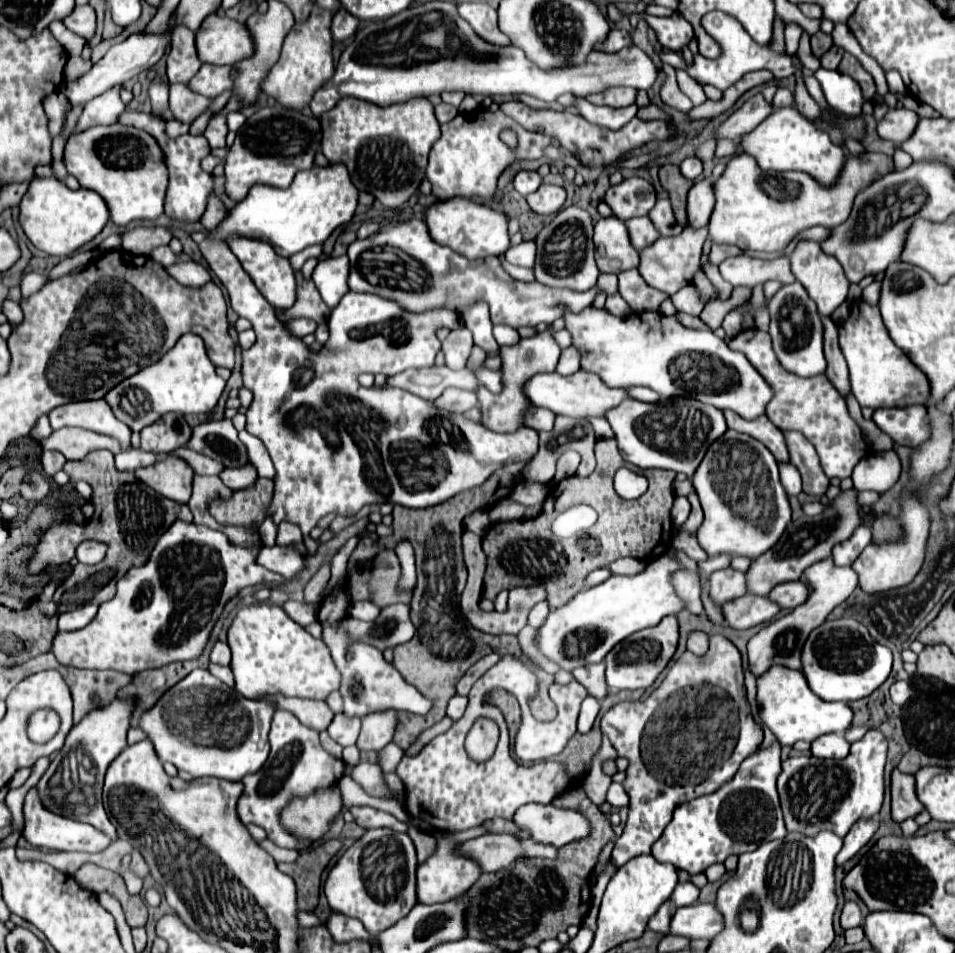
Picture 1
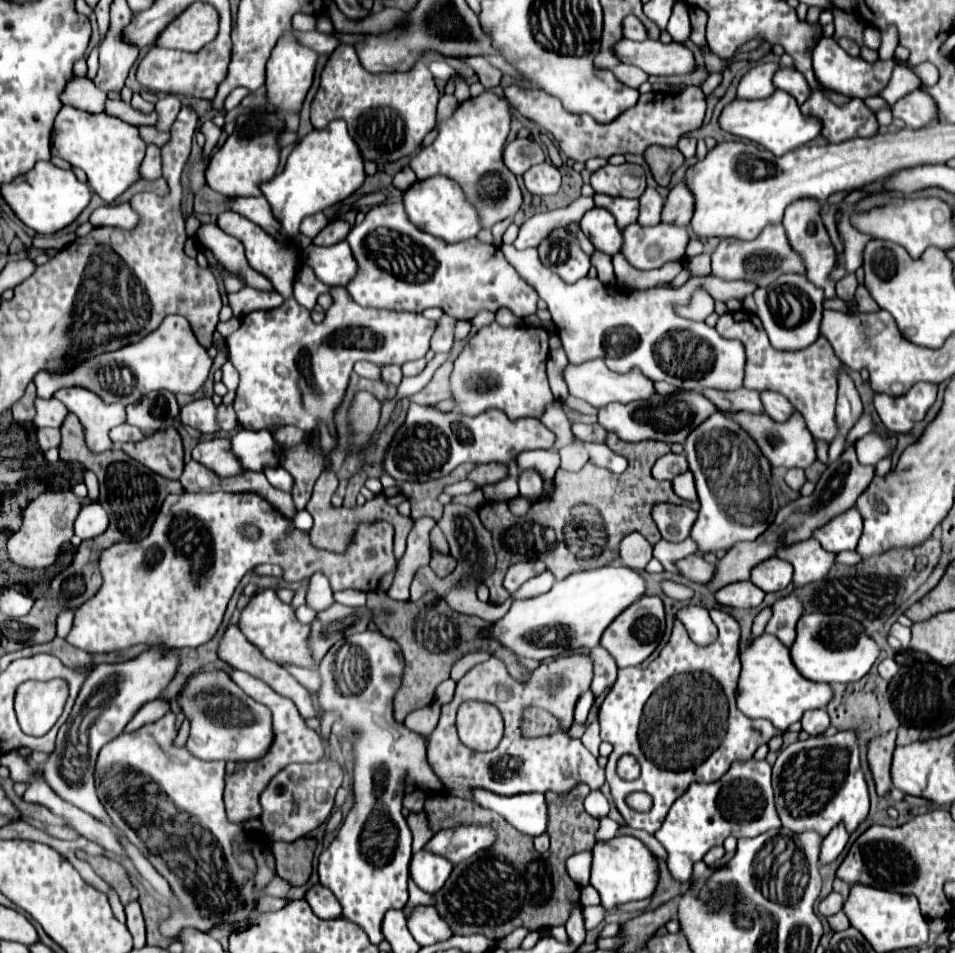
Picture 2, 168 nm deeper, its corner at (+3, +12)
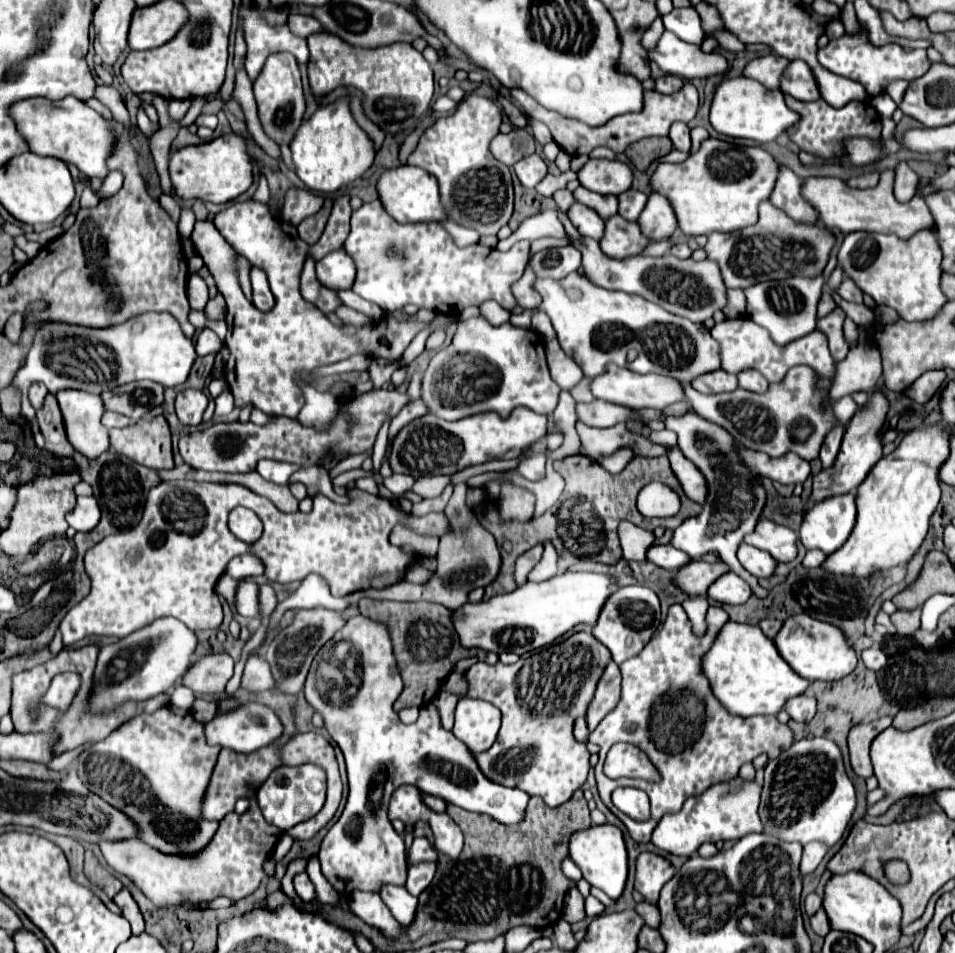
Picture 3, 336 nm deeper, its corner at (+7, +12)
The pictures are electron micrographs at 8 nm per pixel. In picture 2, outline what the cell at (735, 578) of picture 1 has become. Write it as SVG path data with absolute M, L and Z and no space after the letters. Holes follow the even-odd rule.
M689 555L681 561L675 563L675 567L679 569L679 573L683 577L687 577L689 581L695 581L695 583L707 583L711 579L711 573L715 571L715 565L707 563L701 555Z

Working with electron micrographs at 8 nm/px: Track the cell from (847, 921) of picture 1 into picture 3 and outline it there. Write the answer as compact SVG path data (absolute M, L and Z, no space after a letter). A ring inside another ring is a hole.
M817 893L807 895L807 899L805 899L805 911L807 911L809 915L813 915L815 911L819 911L821 907L823 907L823 897L821 897L821 895L817 895Z

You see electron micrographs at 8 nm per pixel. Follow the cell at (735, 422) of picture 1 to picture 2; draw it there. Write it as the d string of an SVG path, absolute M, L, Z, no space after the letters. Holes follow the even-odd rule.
M701 389L701 393L713 401L723 411L753 411L763 413L763 405L759 401L759 393L753 389L735 389L735 391L719 391L719 389Z

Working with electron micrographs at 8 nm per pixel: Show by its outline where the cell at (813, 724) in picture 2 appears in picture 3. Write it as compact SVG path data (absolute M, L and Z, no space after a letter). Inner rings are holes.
M799 695L799 697L793 697L787 701L785 705L785 711L791 715L793 721L801 721L801 723L809 723L813 717L815 717L815 711L817 711L817 701L813 695Z

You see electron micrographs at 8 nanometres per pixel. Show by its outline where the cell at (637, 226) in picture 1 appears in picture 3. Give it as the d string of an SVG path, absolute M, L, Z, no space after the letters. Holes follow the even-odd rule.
M579 187L577 191L573 191L573 195L575 195L575 201L595 209L603 221L619 213L619 199L615 195L599 195L599 193L587 191L585 187Z

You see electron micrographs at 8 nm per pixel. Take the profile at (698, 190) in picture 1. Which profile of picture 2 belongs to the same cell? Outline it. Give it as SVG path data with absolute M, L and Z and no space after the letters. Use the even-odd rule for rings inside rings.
M679 183L675 185L663 205L661 211L661 223L673 223L673 225L689 225L693 213L693 197L687 185Z

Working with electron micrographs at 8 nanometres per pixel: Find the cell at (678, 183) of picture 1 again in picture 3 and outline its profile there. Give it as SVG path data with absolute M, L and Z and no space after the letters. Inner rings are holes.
M651 137L651 139L643 139L643 141L629 145L625 155L631 159L631 163L639 171L645 171L653 161L667 155L671 149L673 149L673 145L671 145L669 137Z

